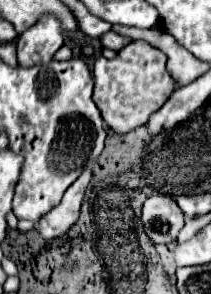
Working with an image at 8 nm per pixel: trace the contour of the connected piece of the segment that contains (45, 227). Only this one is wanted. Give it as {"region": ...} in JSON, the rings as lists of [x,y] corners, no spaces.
{"region":[[[86,168],[86,172],[82,172],[82,176],[66,190],[62,202],[56,208],[52,208],[46,216],[42,216],[42,220],[38,222],[38,232],[42,238],[46,240],[58,238],[72,228],[72,224],[80,216],[80,204],[90,178],[92,178],[92,170]]]}

